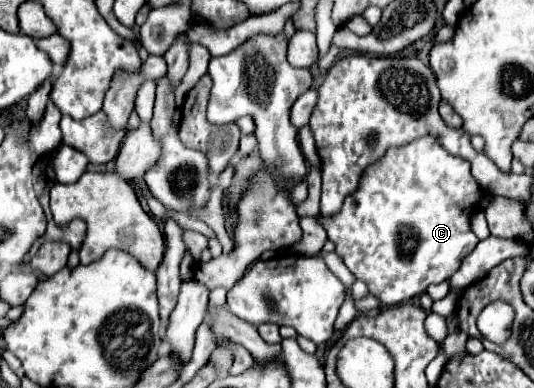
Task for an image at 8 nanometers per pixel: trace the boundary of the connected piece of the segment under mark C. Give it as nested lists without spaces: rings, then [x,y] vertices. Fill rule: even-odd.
[[[422,137],[422,139],[416,139],[416,141],[408,143],[408,145],[402,145],[402,147],[398,147],[398,149],[386,151],[386,154],[378,163],[372,163],[370,167],[366,167],[366,171],[362,173],[362,179],[358,181],[358,189],[356,189],[352,195],[346,197],[342,209],[340,209],[336,215],[330,215],[330,217],[326,217],[326,215],[316,215],[316,219],[318,219],[318,223],[326,229],[328,239],[336,245],[336,253],[342,257],[344,265],[356,275],[356,279],[364,281],[364,283],[368,285],[368,291],[370,291],[382,305],[398,305],[398,303],[402,303],[402,301],[412,299],[414,295],[422,295],[428,285],[450,279],[452,273],[456,273],[456,269],[460,267],[462,259],[468,257],[468,255],[474,251],[474,247],[476,247],[476,243],[478,243],[478,237],[474,235],[474,231],[472,231],[472,227],[470,227],[470,219],[472,212],[476,211],[476,209],[481,209],[480,200],[483,197],[484,189],[482,189],[482,187],[478,185],[478,181],[472,177],[472,173],[470,173],[470,163],[468,163],[466,159],[446,153],[442,147],[438,147],[438,143],[436,143],[434,137]],[[414,235],[416,235],[416,243],[414,243],[414,247],[408,247],[408,239],[414,239]]]

